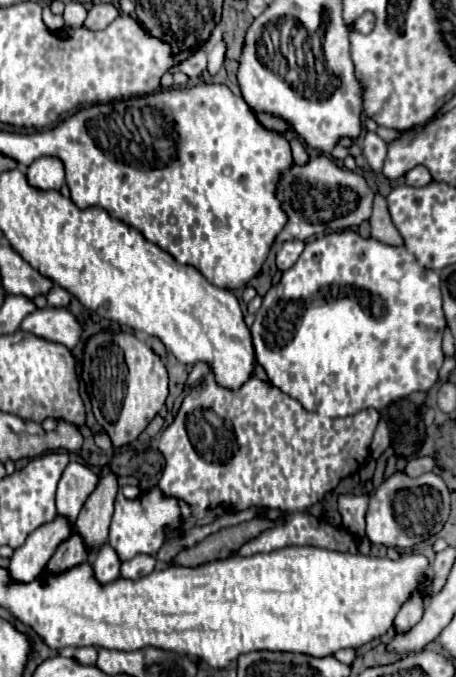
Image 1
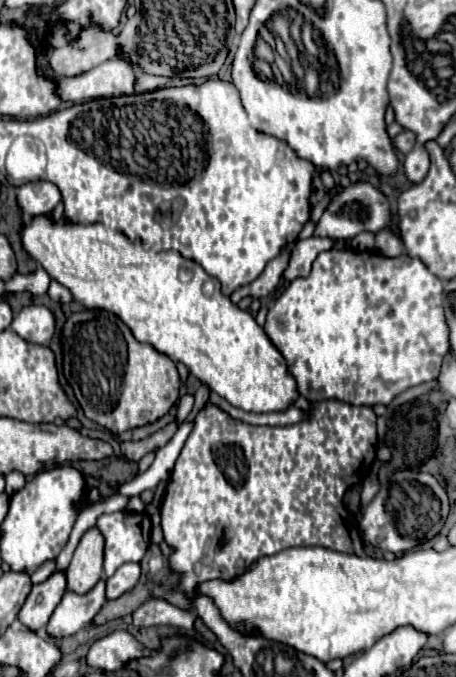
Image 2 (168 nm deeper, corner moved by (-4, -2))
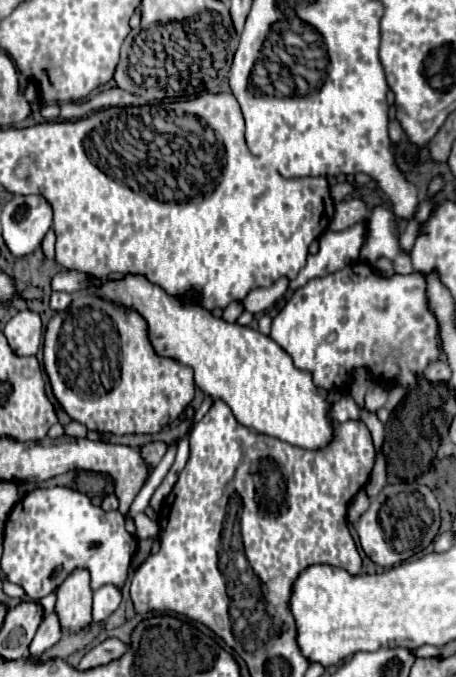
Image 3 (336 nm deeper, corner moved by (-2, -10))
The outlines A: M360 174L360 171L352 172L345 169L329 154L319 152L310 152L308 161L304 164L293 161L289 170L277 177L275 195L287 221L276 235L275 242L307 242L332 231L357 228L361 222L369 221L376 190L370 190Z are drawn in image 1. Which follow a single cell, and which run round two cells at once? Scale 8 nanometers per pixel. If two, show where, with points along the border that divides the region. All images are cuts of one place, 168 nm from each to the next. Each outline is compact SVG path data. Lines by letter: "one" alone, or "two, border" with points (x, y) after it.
A: one

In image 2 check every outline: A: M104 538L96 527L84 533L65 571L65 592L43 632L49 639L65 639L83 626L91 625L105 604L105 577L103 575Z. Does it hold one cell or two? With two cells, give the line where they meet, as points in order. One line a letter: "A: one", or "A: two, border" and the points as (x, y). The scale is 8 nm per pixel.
A: two, border (103, 577), (81, 595), (75, 592), (67, 592)

